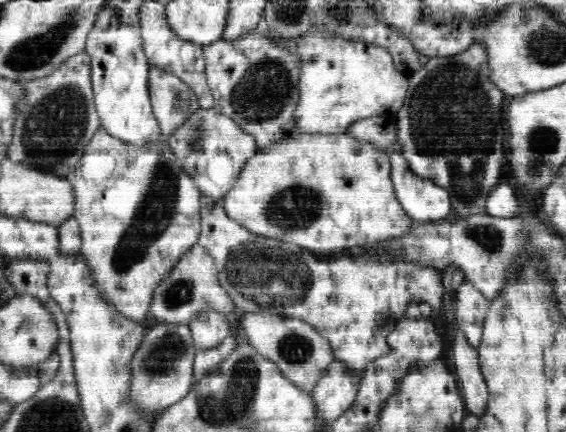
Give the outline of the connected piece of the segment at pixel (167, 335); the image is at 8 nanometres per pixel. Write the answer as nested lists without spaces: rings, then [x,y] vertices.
[[[159,323],[149,329],[134,353],[129,369],[129,398],[135,410],[141,414],[159,414],[186,397],[195,383],[192,367],[196,351],[192,332],[187,324]]]

